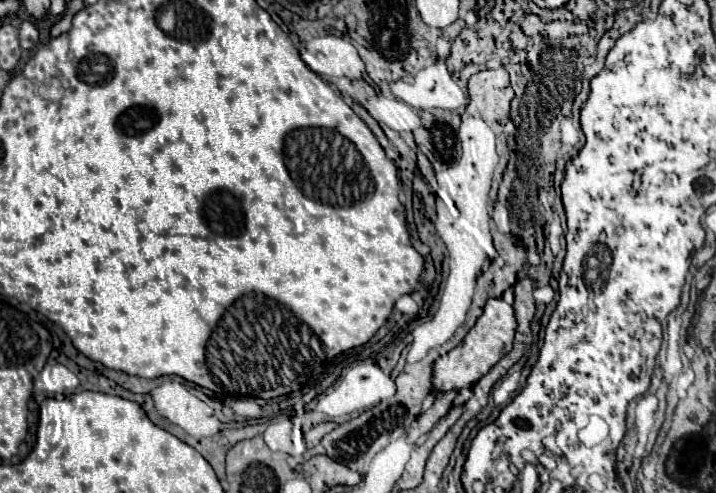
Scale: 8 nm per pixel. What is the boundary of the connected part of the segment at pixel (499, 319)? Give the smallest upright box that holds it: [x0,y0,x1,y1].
[434,299,516,393]

